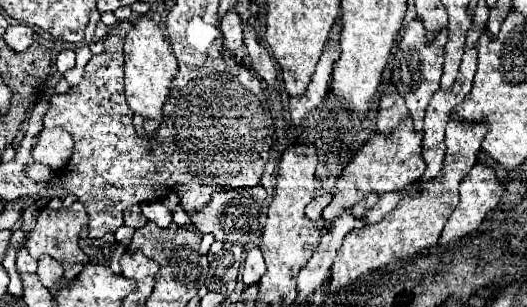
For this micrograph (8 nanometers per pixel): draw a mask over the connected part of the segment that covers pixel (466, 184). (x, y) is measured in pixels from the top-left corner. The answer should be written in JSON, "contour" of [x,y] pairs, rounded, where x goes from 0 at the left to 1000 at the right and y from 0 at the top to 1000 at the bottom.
{"contour":[[[901,534],[871,606],[875,658],[852,704],[833,788],[844,801],[909,743],[928,684],[951,651],[951,606],[939,554],[924,534]]]}

